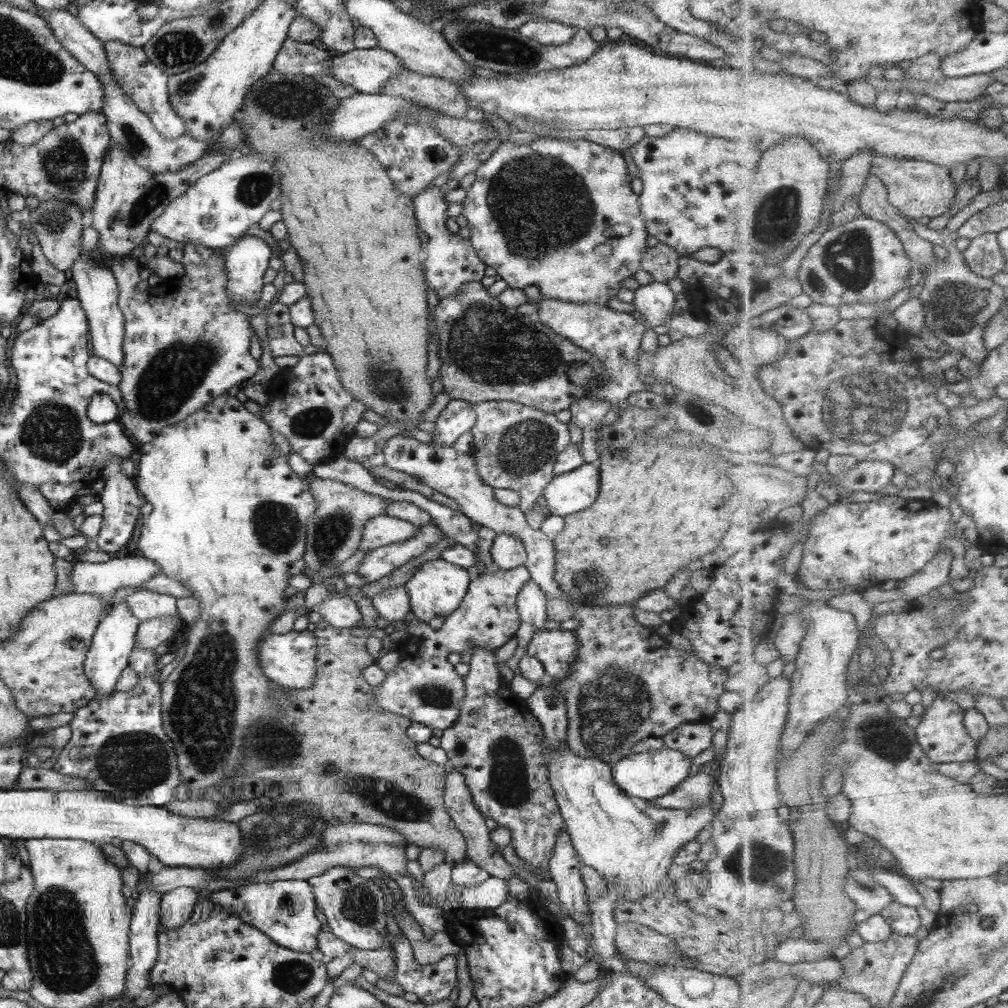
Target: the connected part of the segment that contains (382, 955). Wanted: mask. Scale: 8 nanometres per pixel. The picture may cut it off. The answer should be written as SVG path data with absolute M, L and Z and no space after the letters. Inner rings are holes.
M380 946L378 950L360 950L352 947L349 954L354 958L356 964L360 964L364 969L374 971L378 977L394 982L395 978L390 973L395 973L395 956L391 946Z

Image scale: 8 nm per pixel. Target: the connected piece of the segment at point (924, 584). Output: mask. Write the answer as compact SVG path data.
M948 550L941 553L938 558L929 563L920 574L904 580L898 589L904 595L912 599L929 595L932 590L937 590L946 583L951 583L950 572L952 572L952 562L956 556Z

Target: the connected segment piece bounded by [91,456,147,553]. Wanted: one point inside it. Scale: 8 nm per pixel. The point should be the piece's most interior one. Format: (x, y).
(121, 500)

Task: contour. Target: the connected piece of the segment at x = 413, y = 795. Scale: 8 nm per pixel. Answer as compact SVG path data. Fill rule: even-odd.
M322 620L316 624L316 630L313 632L317 641L316 653L316 679L313 686L307 690L291 690L286 686L280 686L274 681L271 681L271 698L276 706L276 715L268 720L262 720L260 724L254 724L252 728L246 729L244 734L244 744L242 751L244 757L240 759L240 767L236 767L236 776L226 781L222 785L222 792L226 799L250 798L250 790L258 790L258 794L278 794L278 798L282 798L282 802L310 802L316 808L316 815L324 818L328 825L338 823L370 823L382 824L389 826L395 832L398 832L408 843L416 844L416 846L430 847L432 849L442 849L444 853L444 862L454 868L457 864L464 863L464 858L467 856L467 842L462 835L462 832L456 828L454 821L448 815L444 806L444 784L446 784L446 770L444 764L433 764L429 760L422 758L416 750L416 743L407 734L407 728L411 725L410 718L406 716L398 716L373 704L373 696L370 694L371 687L367 684L362 676L362 669L374 664L374 656L368 652L367 639L370 634L364 628L335 628Z

